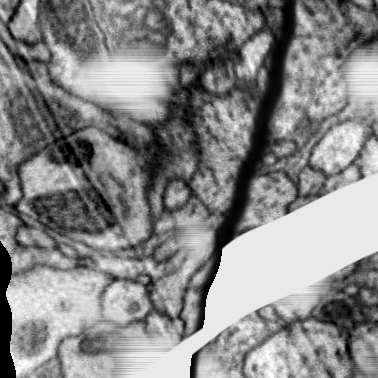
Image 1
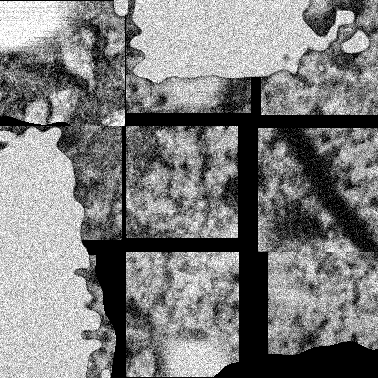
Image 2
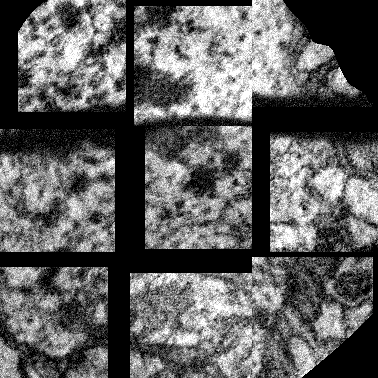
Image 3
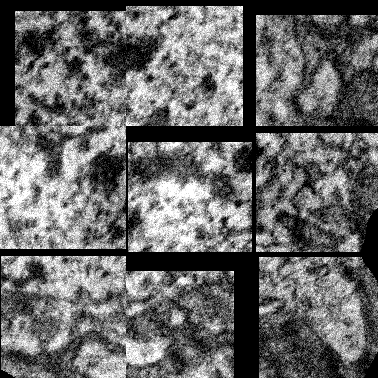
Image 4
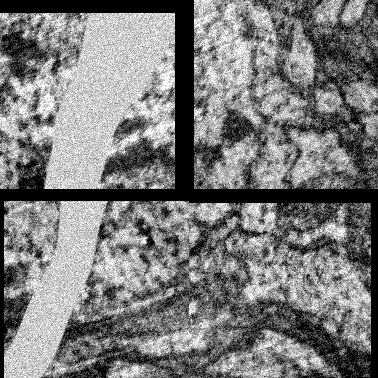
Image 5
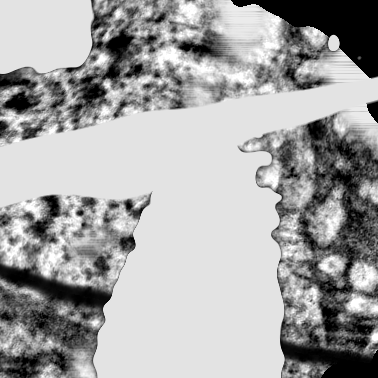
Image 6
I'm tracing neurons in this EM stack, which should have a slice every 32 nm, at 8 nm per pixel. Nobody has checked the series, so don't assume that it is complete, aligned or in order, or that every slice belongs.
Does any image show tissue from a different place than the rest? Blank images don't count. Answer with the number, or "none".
1

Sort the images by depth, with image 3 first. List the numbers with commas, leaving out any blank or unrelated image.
3, 4, 2, 5, 6

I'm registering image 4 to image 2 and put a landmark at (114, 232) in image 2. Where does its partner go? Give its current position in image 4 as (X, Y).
(211, 240)

